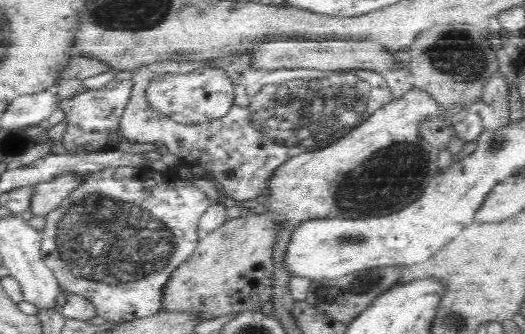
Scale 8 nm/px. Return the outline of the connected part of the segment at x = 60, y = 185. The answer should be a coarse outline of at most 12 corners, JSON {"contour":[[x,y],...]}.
{"contour":[[68,171],[41,182],[33,193],[30,210],[46,216],[91,171]]}

